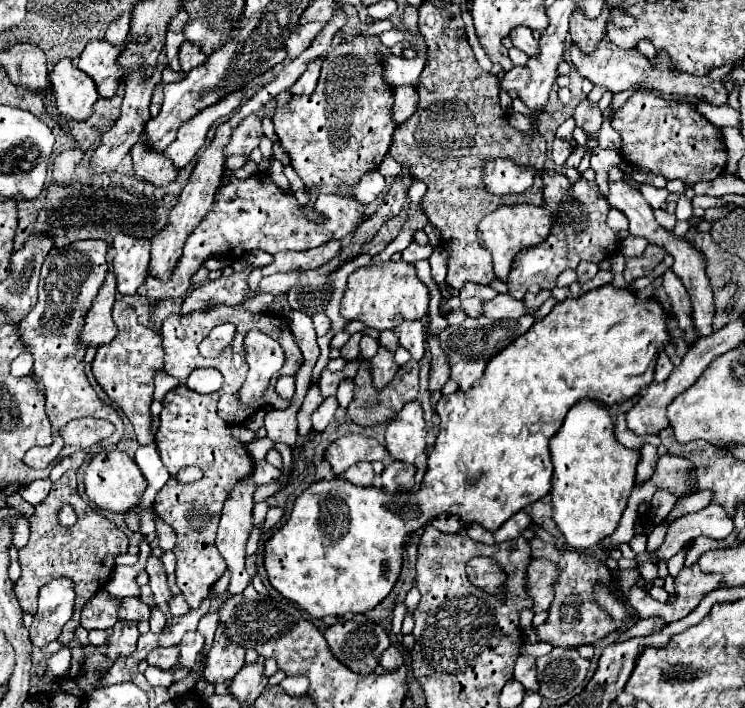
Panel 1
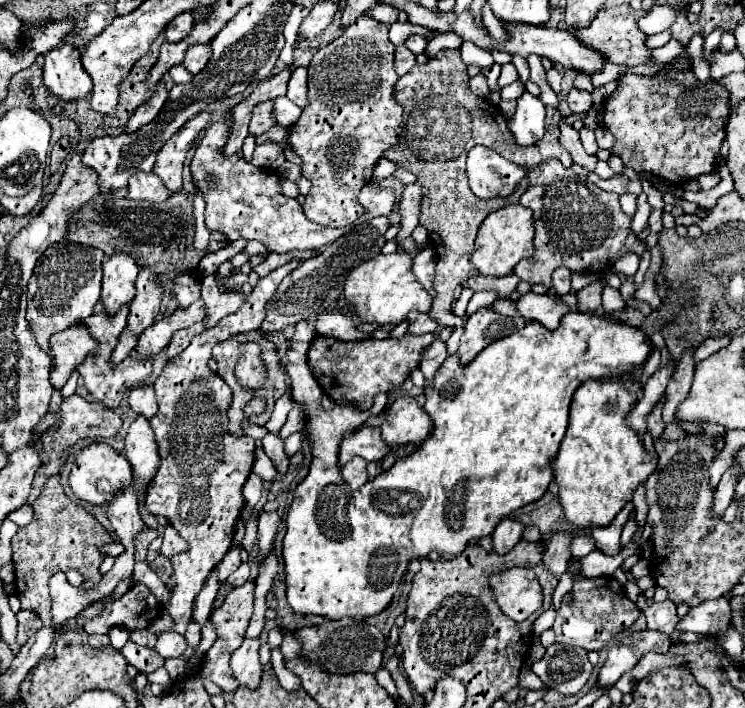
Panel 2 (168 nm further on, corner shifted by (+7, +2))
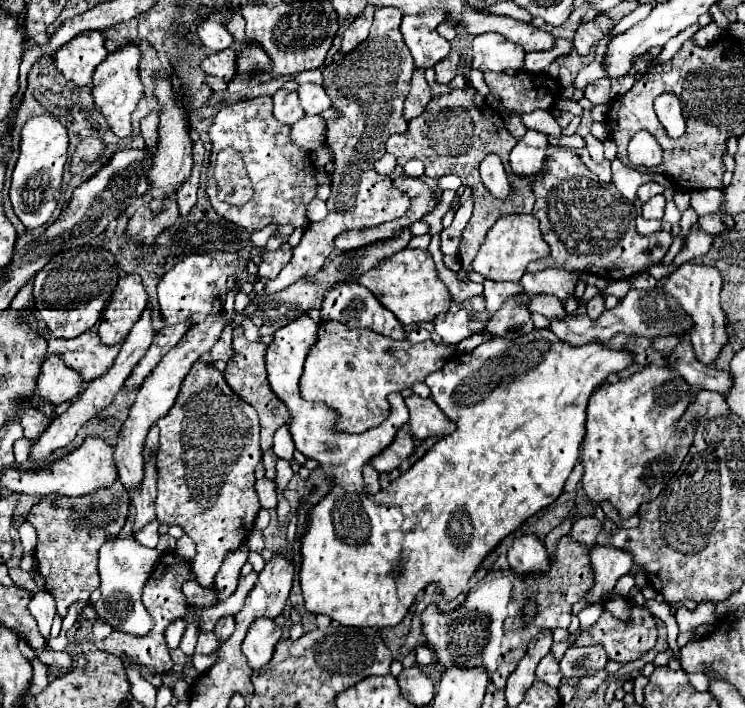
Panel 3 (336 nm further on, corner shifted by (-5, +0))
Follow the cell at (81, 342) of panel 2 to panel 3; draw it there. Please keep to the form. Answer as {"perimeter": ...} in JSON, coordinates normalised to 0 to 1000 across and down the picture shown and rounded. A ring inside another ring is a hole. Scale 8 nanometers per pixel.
{"perimeter":[[[64,506],[56,517],[56,525],[48,540],[48,573],[64,568],[78,573],[89,565],[99,565],[107,556],[110,531],[91,520],[81,506]]]}

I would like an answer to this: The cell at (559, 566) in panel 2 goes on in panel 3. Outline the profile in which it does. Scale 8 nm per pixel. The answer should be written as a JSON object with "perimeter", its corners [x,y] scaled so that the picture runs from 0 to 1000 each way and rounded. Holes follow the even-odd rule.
{"perimeter":[[[787,729],[770,737],[765,760],[773,766],[787,768],[789,774],[795,774],[800,768],[800,754],[805,751],[805,743],[811,743],[800,729]]]}

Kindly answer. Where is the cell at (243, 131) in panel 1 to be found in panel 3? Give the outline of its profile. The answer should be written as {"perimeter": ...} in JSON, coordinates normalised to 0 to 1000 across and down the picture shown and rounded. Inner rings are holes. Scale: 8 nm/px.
{"perimeter":[[[376,124],[368,133],[368,164],[370,164],[370,169],[376,169],[381,175],[395,175],[411,164],[408,153],[400,144],[400,133],[395,127],[384,130]]]}

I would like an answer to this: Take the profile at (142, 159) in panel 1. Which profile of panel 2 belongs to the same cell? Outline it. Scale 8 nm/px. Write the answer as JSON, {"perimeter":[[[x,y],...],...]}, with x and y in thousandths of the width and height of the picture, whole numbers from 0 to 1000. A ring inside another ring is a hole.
{"perimeter":[[[183,243],[183,249],[172,254],[172,280],[220,285],[226,277],[226,266],[215,260],[215,249],[209,249],[207,243]]]}

